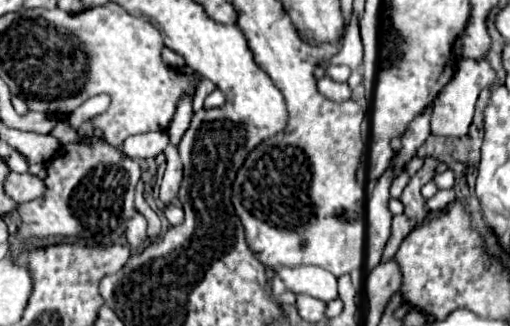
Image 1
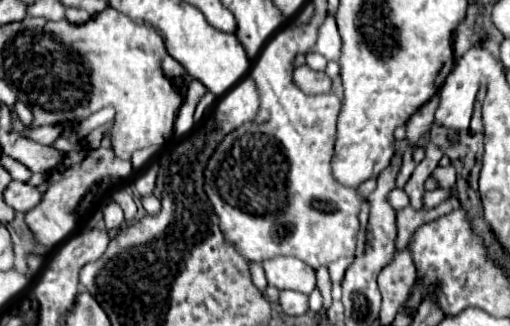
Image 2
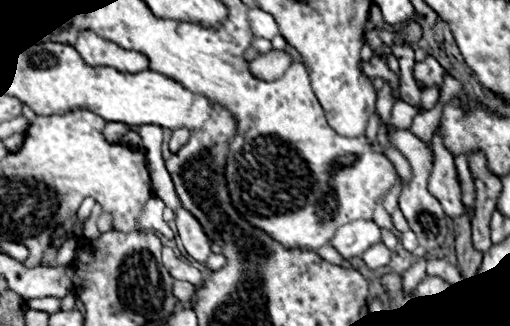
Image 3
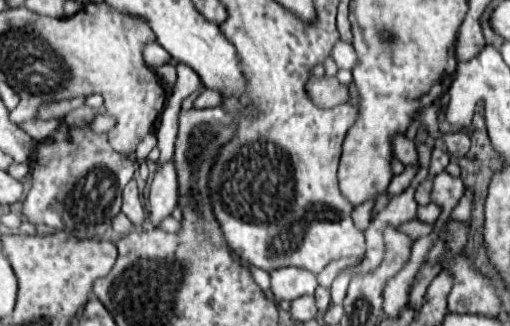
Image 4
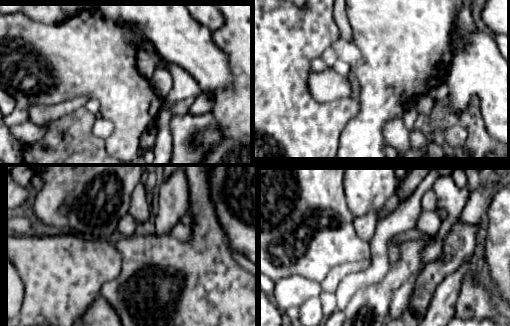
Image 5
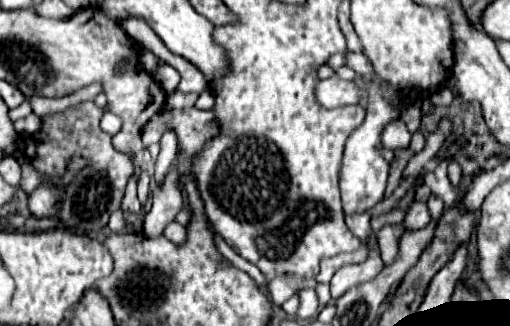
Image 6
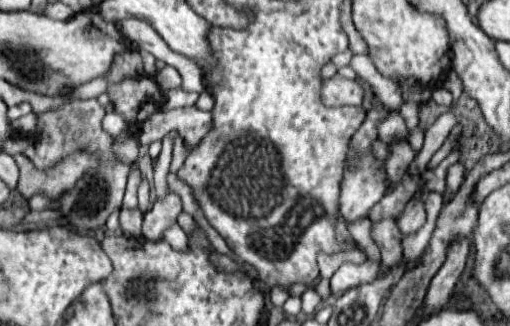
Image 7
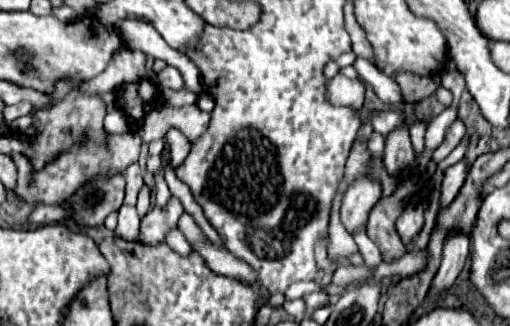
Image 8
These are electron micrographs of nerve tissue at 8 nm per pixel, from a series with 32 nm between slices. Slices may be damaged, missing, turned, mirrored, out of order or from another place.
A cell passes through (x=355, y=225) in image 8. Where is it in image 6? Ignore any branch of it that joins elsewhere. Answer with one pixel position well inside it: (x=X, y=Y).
(x=364, y=179)

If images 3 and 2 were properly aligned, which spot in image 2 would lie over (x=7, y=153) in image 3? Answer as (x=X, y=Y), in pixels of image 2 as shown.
(x=66, y=22)

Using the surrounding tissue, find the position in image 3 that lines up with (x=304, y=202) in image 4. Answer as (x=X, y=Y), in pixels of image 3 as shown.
(x=317, y=167)

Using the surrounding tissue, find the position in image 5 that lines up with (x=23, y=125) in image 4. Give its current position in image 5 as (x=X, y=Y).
(x=18, y=130)

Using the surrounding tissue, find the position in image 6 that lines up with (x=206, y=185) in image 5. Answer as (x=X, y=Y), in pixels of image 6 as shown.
(x=198, y=182)

